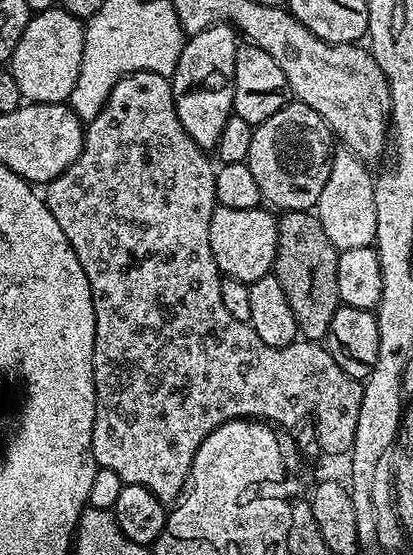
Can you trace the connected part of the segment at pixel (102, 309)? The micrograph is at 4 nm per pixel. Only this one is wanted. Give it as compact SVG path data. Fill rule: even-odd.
M144 71L144 72L133 72L133 73L131 73L131 74L130 74L130 75L126 75L126 76L125 76L125 77L124 77L124 78L123 78L123 79L122 79L122 80L120 80L120 81L119 81L119 83L118 83L118 84L117 84L117 85L116 85L116 86L115 86L115 87L114 87L114 88L113 88L113 89L112 89L112 91L111 91L111 95L110 95L110 96L109 96L109 97L107 97L107 101L106 101L106 104L105 104L105 105L103 105L103 108L102 108L102 109L100 109L100 113L97 113L97 115L96 115L96 117L95 117L95 119L94 119L94 120L92 120L92 121L90 121L90 122L87 122L87 123L86 123L86 124L85 124L85 127L84 127L84 138L83 138L83 141L82 141L82 152L81 152L81 153L80 153L80 157L79 157L79 158L78 158L78 160L76 160L76 162L75 162L75 163L74 163L74 164L73 164L73 165L72 165L72 166L70 166L70 167L69 167L69 168L68 168L68 169L64 169L64 173L60 173L60 177L56 177L56 178L55 178L55 179L54 179L54 180L52 180L52 181L51 181L51 182L50 182L50 183L47 183L47 184L45 184L45 187L44 187L44 198L45 198L45 200L46 200L46 207L47 207L47 209L49 209L49 210L50 210L50 212L51 212L51 213L52 213L52 217L56 217L56 225L60 225L60 229L64 229L64 237L68 237L68 245L72 245L72 249L73 249L73 250L74 250L74 252L75 252L75 253L76 253L76 257L77 257L77 258L78 258L78 260L79 260L79 261L80 261L80 265L81 265L81 266L82 266L82 268L83 268L83 269L84 269L84 277L88 277L88 285L89 285L89 286L90 286L90 288L91 288L91 289L92 289L92 301L93 301L93 302L94 302L94 312L95 312L95 313L96 313L96 341L95 341L95 342L94 342L94 352L93 352L93 353L92 353L92 373L93 373L93 374L94 374L94 392L95 392L95 393L96 393L96 421L95 421L95 422L94 422L94 428L93 428L93 429L92 429L92 445L91 445L91 446L90 446L90 448L91 448L91 449L92 449L92 453L93 453L93 454L94 454L94 459L95 459L95 461L97 461L97 462L98 462L98 465L99 465L99 467L103 467L103 468L104 468L104 469L112 469L112 473L116 473L116 477L120 477L120 478L121 478L121 479L122 479L122 481L123 481L123 484L127 484L127 483L131 483L131 484L132 484L132 485L144 485L144 489L148 489L148 490L149 490L149 491L151 491L151 492L152 492L152 493L153 493L153 495L154 495L154 496L156 496L156 497L157 497L157 499L160 499L160 500L163 500L163 501L174 501L174 500L175 500L175 499L176 499L176 498L178 498L178 495L179 495L179 494L180 494L180 493L181 493L181 491L182 491L182 486L183 486L183 485L184 485L184 483L185 483L185 479L186 479L186 478L187 478L187 477L188 477L188 475L189 475L189 467L190 467L190 466L191 466L191 465L192 465L192 461L193 461L193 458L194 458L194 456L196 456L196 451L197 451L197 450L198 450L198 449L199 449L199 447L200 447L200 445L201 445L201 442L202 442L202 441L204 441L204 439L205 439L205 438L206 438L206 437L208 437L208 435L209 435L209 434L210 434L210 433L212 433L212 431L213 431L213 430L214 430L214 429L216 429L216 428L217 428L217 427L218 427L218 426L220 426L220 425L224 425L224 423L225 423L225 422L228 422L228 421L229 421L229 420L230 420L230 419L251 419L251 420L261 420L261 421L265 421L265 422L266 422L266 423L268 423L268 424L270 424L270 425L277 425L277 424L276 424L276 423L282 423L282 422L284 422L284 421L285 421L285 419L286 419L286 407L287 407L287 409L288 409L288 410L290 410L290 411L299 411L299 413L300 413L300 414L302 414L302 417L312 417L312 419L313 419L313 422L314 422L314 423L315 423L315 424L316 424L316 426L317 426L317 429L318 429L318 443L319 443L319 444L320 444L320 445L321 445L321 446L322 446L322 450L323 450L323 452L325 452L325 454L326 454L326 455L327 455L327 456L328 456L328 455L329 455L329 454L330 454L330 455L342 455L342 456L345 456L345 455L346 455L346 454L347 454L347 452L349 452L349 450L350 450L350 448L351 448L351 447L353 447L353 445L354 445L354 438L355 438L355 437L356 437L356 420L358 420L358 419L359 419L359 418L360 418L360 401L361 401L361 400L362 400L362 383L361 383L361 382L359 382L359 380L356 380L356 379L353 379L353 377L351 377L351 375L349 375L349 374L348 374L348 373L344 373L344 369L340 369L340 365L336 365L336 361L335 361L335 360L334 360L334 358L333 358L333 357L332 357L332 356L331 356L331 355L330 355L330 352L329 352L329 351L327 351L327 350L326 350L326 348L325 348L325 346L323 346L323 344L322 344L322 343L321 343L321 342L318 342L318 341L295 341L295 342L293 342L293 343L289 343L289 345L287 345L287 347L273 347L273 346L272 346L272 345L264 345L264 341L260 341L260 337L256 337L256 333L255 333L255 332L254 332L254 331L253 331L253 329L251 329L251 328L250 328L250 324L249 324L249 323L245 323L245 322L244 322L244 321L236 321L236 317L232 317L232 313L228 313L228 309L224 309L224 300L223 300L223 299L221 299L221 298L220 298L220 285L221 285L221 284L222 284L222 281L223 281L223 276L222 276L222 275L221 275L221 274L220 274L220 272L219 272L219 270L218 270L218 262L217 262L217 261L216 261L216 260L214 260L214 254L213 254L213 253L212 253L212 249L211 249L211 248L210 248L210 238L209 238L209 237L208 237L208 229L209 229L209 228L210 228L210 218L211 218L211 217L212 217L212 213L213 213L213 212L214 212L214 208L215 208L215 206L216 206L216 200L215 200L215 198L214 198L214 194L215 194L215 193L216 193L216 181L215 181L215 180L214 180L214 172L215 172L215 170L216 170L216 167L215 167L215 164L214 164L214 163L213 163L213 162L212 162L212 159L211 159L211 163L212 163L212 164L210 164L210 159L209 159L209 157L208 157L208 156L206 156L206 155L209 155L209 154L207 154L207 152L206 152L206 151L205 151L205 150L203 150L203 148L201 148L201 147L198 147L198 146L197 146L197 145L196 145L196 141L192 141L192 137L188 137L188 133L184 133L184 125L180 125L180 121L179 121L179 120L178 120L178 114L177 114L177 113L176 113L176 109L175 109L175 108L174 108L174 94L173 94L173 93L172 93L172 82L171 82L171 80L170 80L170 79L169 79L169 78L167 78L167 76L165 76L165 75L161 75L161 74L160 74L160 73L154 73L154 72L146 72L146 71Z

